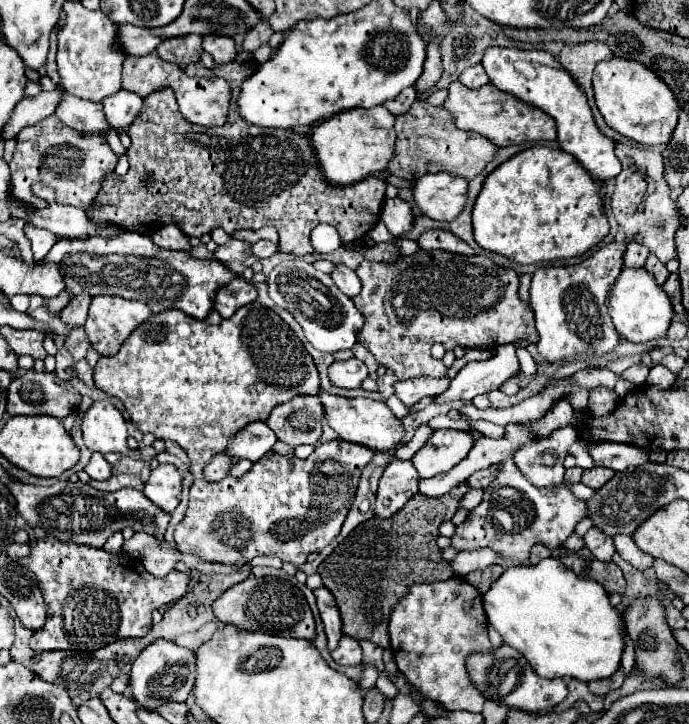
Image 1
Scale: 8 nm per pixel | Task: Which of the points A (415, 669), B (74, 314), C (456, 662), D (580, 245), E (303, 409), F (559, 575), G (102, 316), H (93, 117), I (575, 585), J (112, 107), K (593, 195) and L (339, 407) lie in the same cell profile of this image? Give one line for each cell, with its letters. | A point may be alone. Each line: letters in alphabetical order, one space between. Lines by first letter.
A C
B
D K
E
F I
G
H
J
L

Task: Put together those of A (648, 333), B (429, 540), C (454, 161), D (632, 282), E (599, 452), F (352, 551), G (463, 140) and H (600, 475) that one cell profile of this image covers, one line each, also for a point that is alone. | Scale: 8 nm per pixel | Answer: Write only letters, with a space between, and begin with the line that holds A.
A D
B F
C G
E
H

